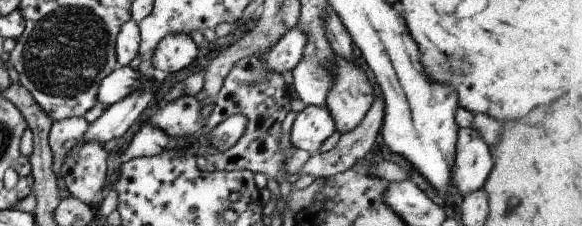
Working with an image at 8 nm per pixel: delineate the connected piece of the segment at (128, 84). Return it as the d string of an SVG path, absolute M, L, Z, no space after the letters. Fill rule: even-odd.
M116 66L106 78L102 78L96 92L96 103L100 102L102 106L108 106L120 102L128 94L132 94L140 82L142 80L136 68Z

